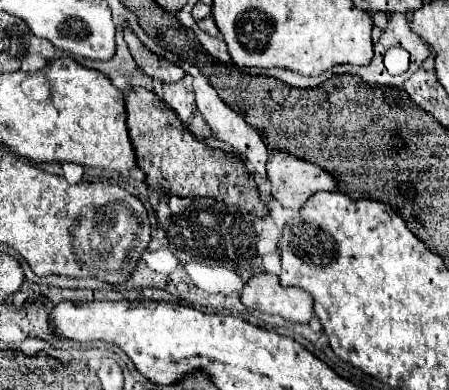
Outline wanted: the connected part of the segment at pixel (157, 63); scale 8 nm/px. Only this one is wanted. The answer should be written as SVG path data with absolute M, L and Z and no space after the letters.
M125 29L125 41L129 45L129 51L131 51L137 67L145 75L149 75L153 79L159 79L163 83L177 83L185 75L185 71L181 67L177 67L177 65L161 59L155 53L149 53L145 49L145 45L137 39L137 35L131 29Z

